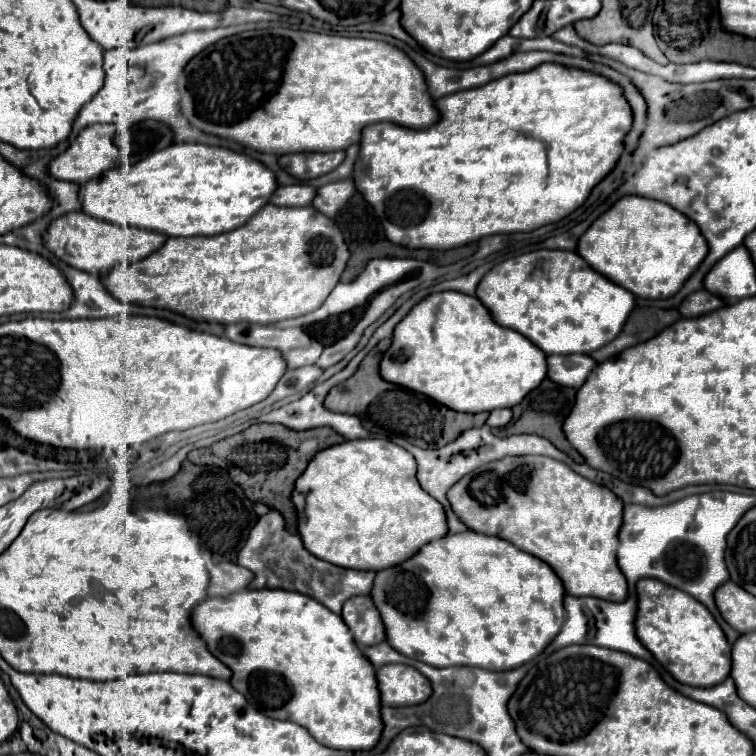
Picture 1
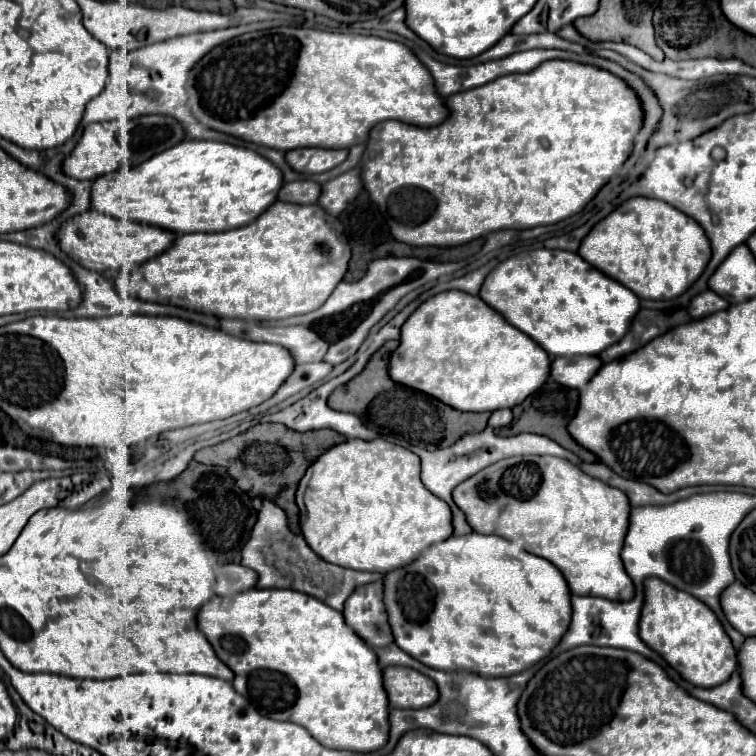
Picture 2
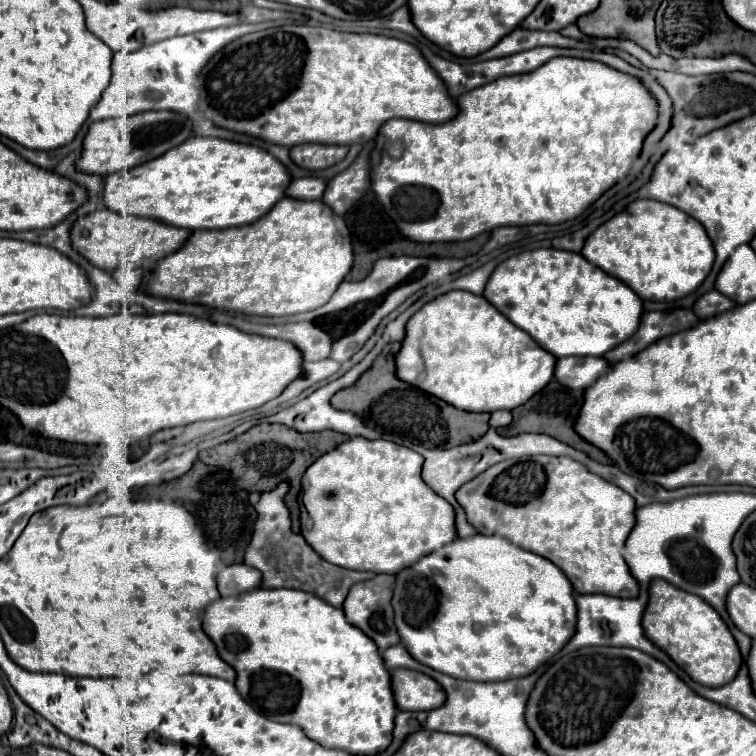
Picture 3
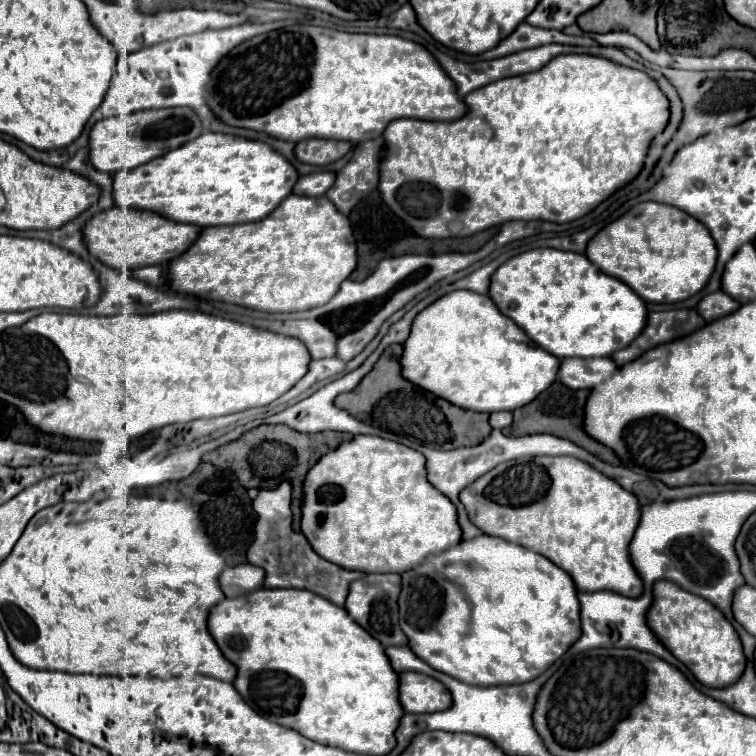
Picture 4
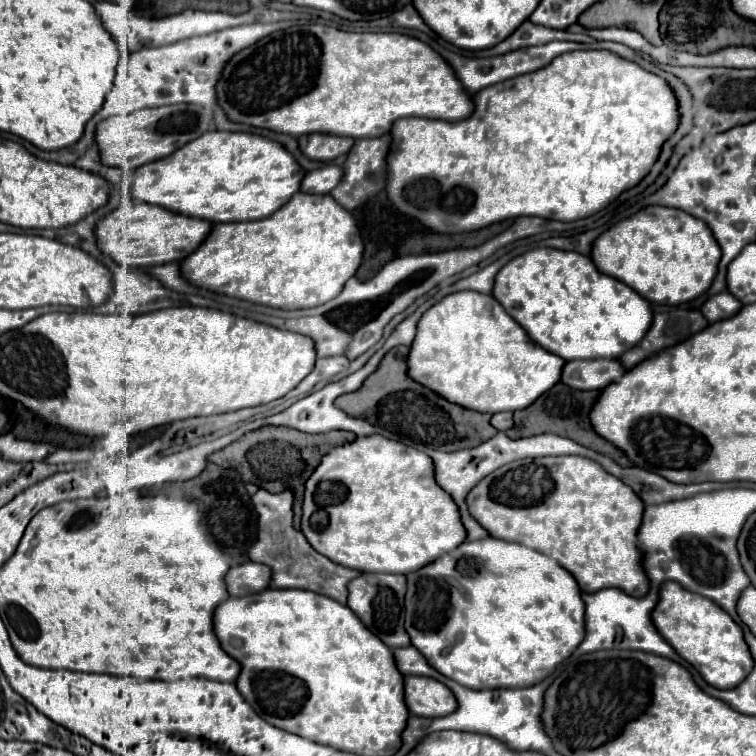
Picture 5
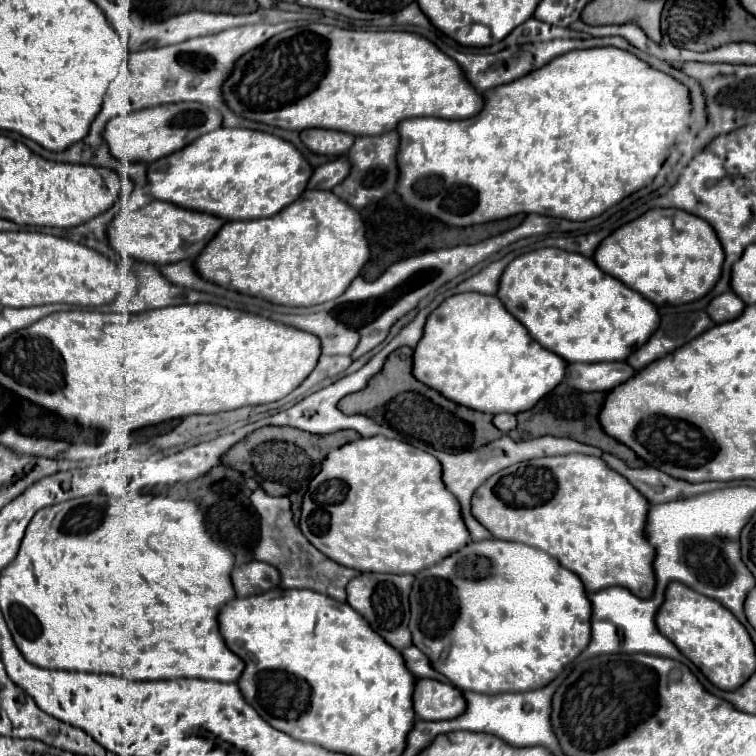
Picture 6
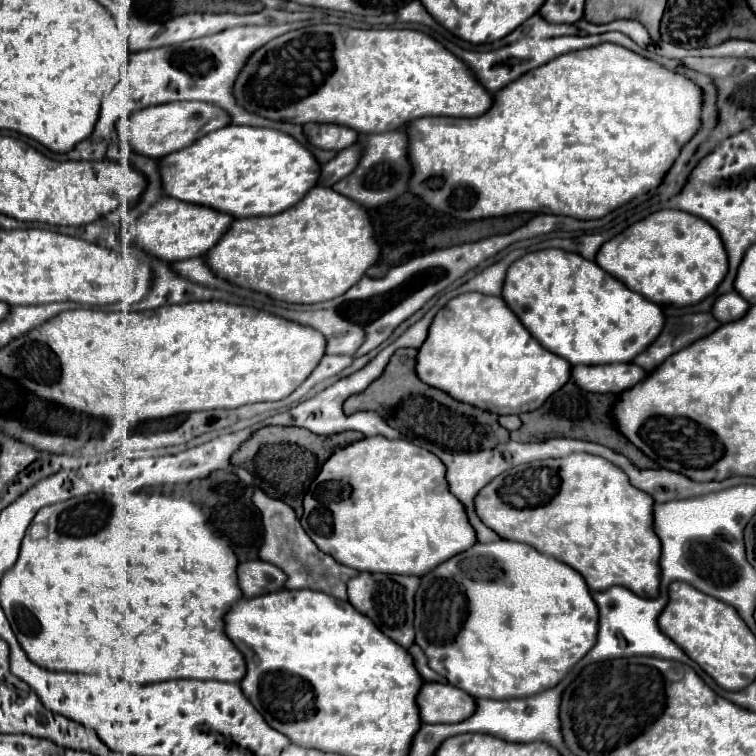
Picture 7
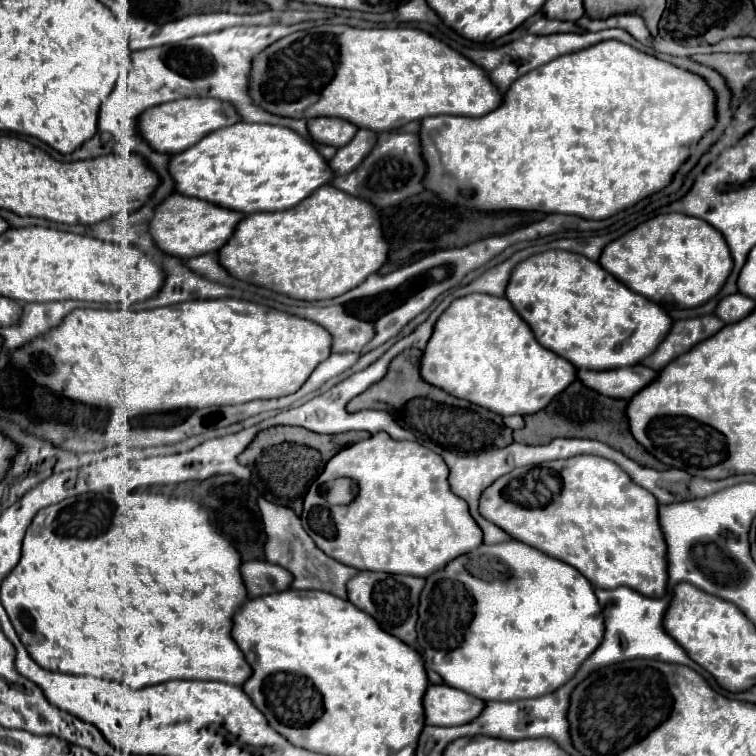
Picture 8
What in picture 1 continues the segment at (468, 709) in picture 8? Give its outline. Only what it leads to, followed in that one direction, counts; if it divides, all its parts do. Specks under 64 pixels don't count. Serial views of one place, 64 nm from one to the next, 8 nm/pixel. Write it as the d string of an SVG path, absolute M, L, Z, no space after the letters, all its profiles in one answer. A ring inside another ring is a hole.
M384 664L376 670L380 702L384 706L414 706L432 694L430 682L412 666Z

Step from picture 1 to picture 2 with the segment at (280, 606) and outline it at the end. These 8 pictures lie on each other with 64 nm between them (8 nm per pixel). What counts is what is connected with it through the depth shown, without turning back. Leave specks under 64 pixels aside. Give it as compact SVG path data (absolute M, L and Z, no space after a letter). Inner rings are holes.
M252 588L226 598L214 596L198 610L196 620L216 656L234 672L232 686L262 716L296 722L326 748L374 752L386 744L390 724L382 670L374 652L350 626L346 626L342 614L334 608L296 590Z

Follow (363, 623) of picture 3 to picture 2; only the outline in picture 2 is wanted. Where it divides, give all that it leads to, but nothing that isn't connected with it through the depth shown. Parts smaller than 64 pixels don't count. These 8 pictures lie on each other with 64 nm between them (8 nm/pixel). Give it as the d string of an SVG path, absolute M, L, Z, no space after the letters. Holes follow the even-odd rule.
M382 580L358 588L344 604L346 624L370 646L382 648L394 642L382 604Z

